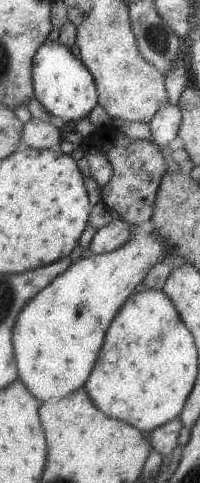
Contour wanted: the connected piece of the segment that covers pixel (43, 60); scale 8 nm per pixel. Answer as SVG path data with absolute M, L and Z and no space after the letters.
M49 39L38 47L31 65L33 97L36 98L54 117L60 117L65 123L77 122L87 117L97 104L95 83L88 68L70 53L70 50L57 41Z

